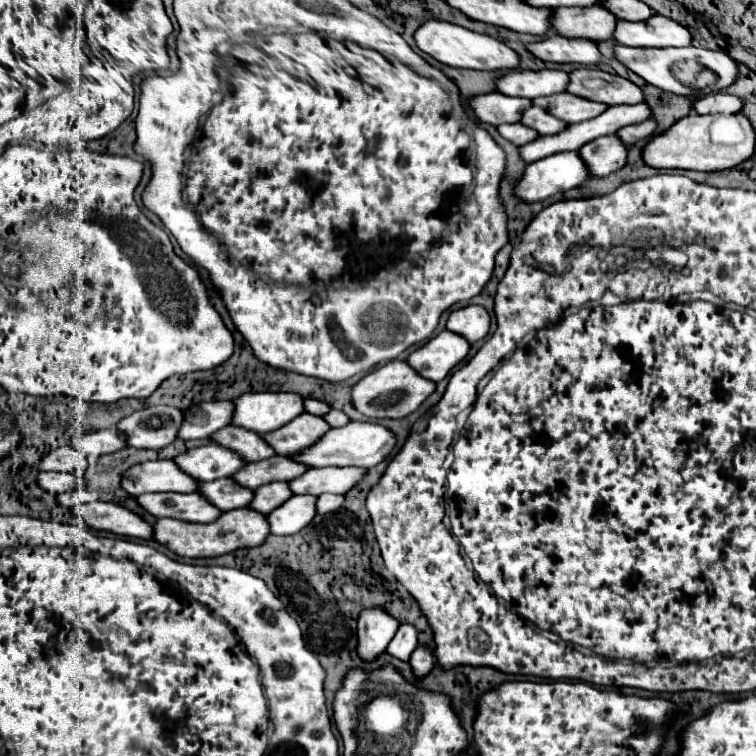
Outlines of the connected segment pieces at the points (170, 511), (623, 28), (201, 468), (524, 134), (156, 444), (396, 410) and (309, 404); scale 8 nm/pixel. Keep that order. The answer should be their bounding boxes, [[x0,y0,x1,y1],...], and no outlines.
[[136,492,220,524],[614,16,690,46],[174,444,244,482],[496,124,538,146],[116,406,182,448],[350,360,436,418],[304,398,330,416]]

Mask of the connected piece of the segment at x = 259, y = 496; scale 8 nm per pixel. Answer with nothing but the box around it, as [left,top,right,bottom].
[248,482,290,514]

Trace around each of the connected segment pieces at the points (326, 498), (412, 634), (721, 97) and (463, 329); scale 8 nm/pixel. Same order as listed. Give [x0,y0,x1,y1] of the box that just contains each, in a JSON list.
[[316,494,344,514],[388,624,418,662],[694,94,742,114],[446,306,490,344]]

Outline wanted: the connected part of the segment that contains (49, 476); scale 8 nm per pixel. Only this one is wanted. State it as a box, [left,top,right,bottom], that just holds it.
[36,472,80,494]

